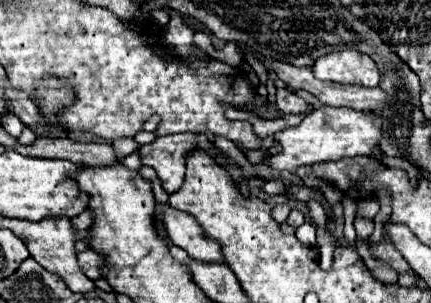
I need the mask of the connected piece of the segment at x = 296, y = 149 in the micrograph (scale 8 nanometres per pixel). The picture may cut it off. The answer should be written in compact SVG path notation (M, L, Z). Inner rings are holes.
M321 106L307 114L299 126L285 128L273 136L277 144L281 144L281 152L269 158L269 166L275 170L287 170L295 174L299 166L333 162L347 156L371 156L373 146L381 140L381 116L355 112L351 108L331 108Z

